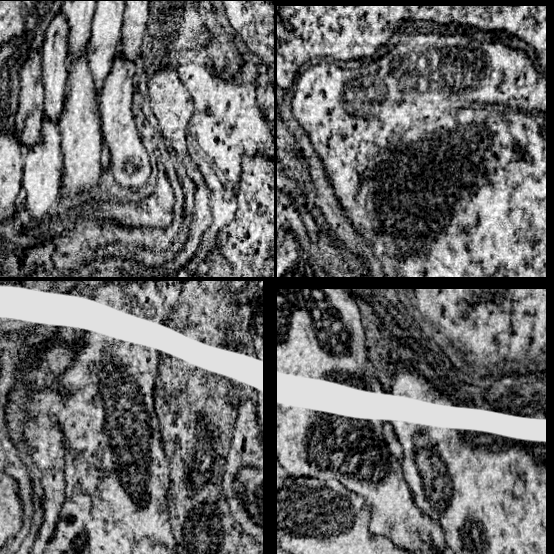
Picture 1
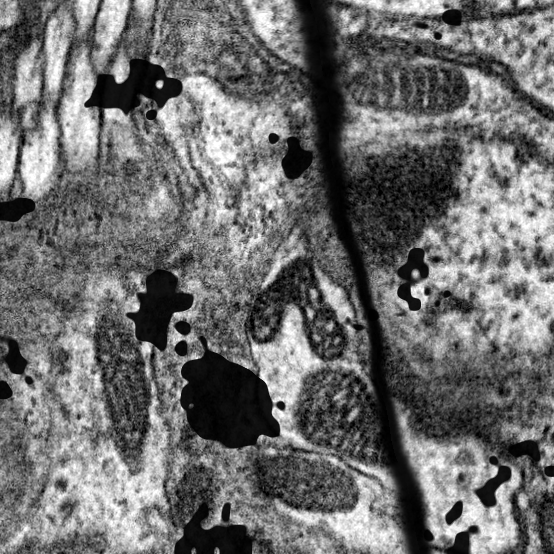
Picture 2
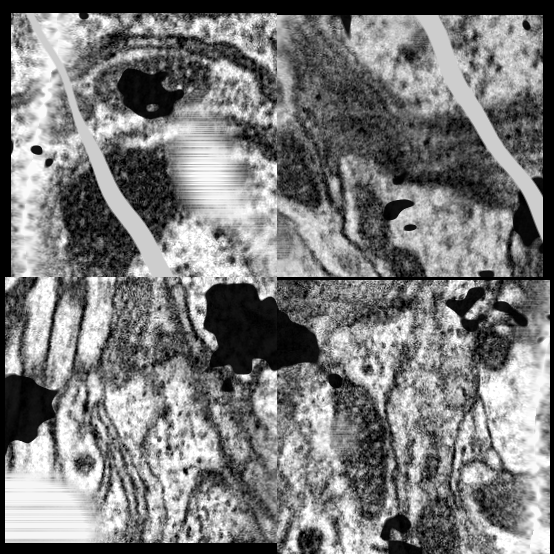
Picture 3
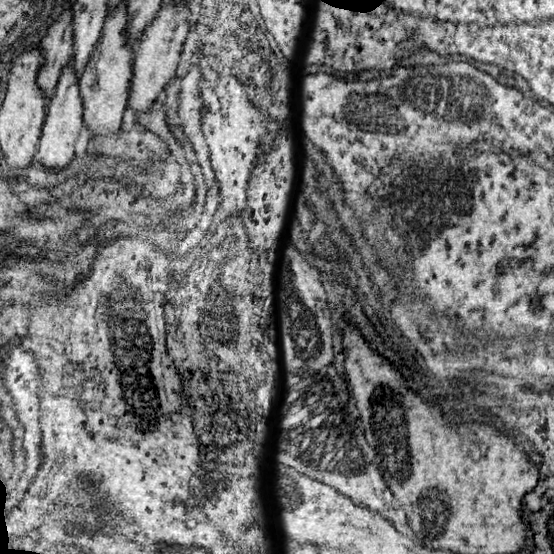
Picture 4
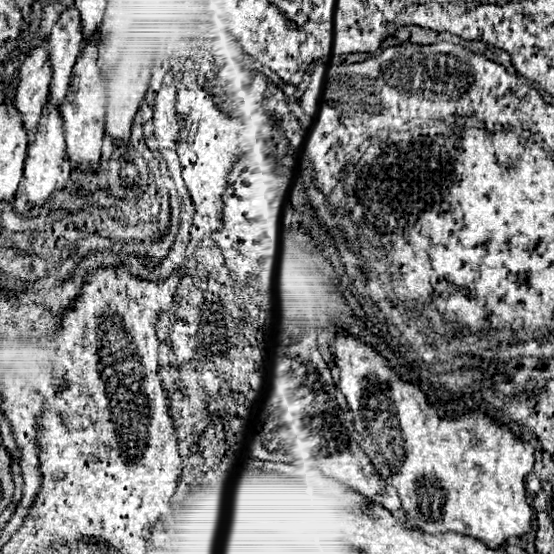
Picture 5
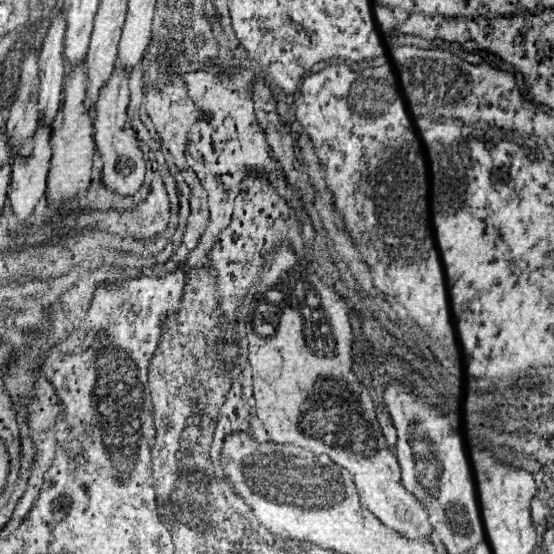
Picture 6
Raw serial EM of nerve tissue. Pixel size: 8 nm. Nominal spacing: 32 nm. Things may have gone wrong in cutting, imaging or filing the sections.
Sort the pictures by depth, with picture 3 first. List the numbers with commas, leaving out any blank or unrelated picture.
3, 6, 1, 2, 5, 4

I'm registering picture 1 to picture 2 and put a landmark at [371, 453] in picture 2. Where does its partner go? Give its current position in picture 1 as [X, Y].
[367, 475]

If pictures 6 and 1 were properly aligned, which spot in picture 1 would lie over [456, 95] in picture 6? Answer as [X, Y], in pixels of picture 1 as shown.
[473, 74]

